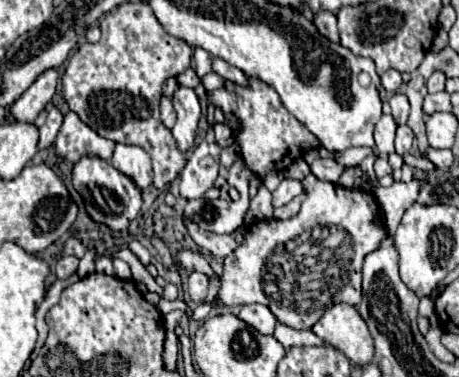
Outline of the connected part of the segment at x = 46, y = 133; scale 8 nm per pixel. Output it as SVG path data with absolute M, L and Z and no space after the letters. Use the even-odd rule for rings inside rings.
M52 108L52 110L48 112L48 118L46 118L44 126L40 128L40 142L38 142L38 148L40 148L40 150L46 150L46 148L50 148L50 146L54 144L56 134L58 134L58 130L60 130L60 126L62 126L62 118L64 118L64 116L60 114L58 108Z

